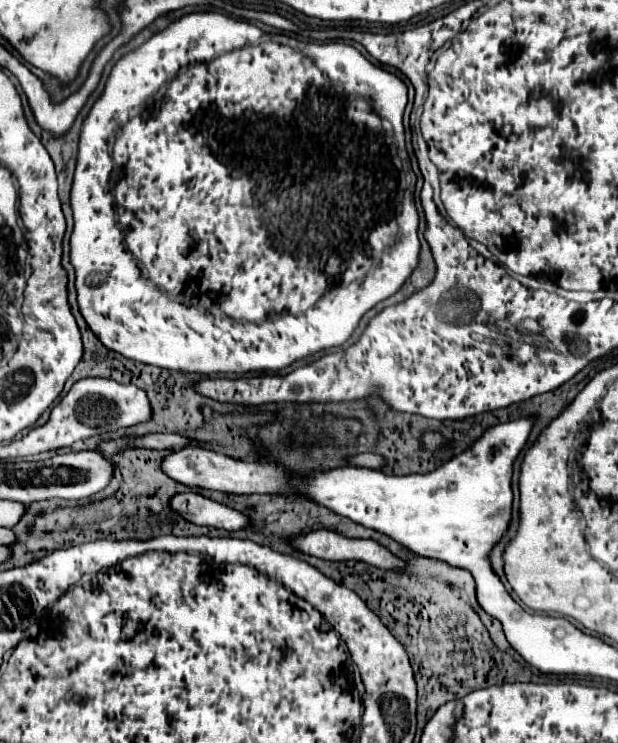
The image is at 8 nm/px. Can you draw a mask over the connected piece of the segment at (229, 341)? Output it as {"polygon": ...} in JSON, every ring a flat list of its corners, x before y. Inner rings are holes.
{"polygon":[[196,12,196,14,188,14,188,16,184,16,184,18,180,18,180,20,176,20,176,22,174,22,174,24,170,24,170,26,168,26,168,28,166,28,166,30,162,30,162,32,158,32,158,34,156,34,156,36,152,36,152,38,150,38,150,40,148,40,148,42,146,42,146,44,142,44,142,46,140,46,140,48,138,48,138,50,134,50,134,52,130,52,130,54,126,54,126,56,124,56,124,58,122,58,122,60,118,60,118,62,116,62,116,64,114,64,114,68,112,68,112,74,110,74,110,76,108,76,108,82,106,82,106,88,104,88,104,94,102,94,102,96,100,96,100,98,98,98,98,102,96,102,96,104,94,104,94,108,92,108,92,110,90,110,90,114,88,114,88,118,86,118,86,120,84,120,84,126,82,126,82,128,86,128,86,132,82,132,82,134,80,134,80,150,78,150,78,164,76,164,76,174,74,174,74,184,72,184,72,194,70,194,70,202,72,202,72,210,74,210,74,232,72,232,72,238,70,238,70,262,72,262,72,266,74,266,74,270,76,270,76,290,78,290,78,306,80,306,80,312,82,312,82,316,84,316,84,320,86,320,86,324,88,324,88,326,90,326,90,330,92,330,92,332,94,332,94,334,96,334,96,338,98,338,98,340,100,340,100,342,102,342,102,344,104,344,104,346,106,346,106,348,108,348,108,350,114,350,114,352,118,352,118,354,122,354,122,356,126,356,126,358,132,358,132,360,136,360,136,362,144,362,144,364,154,364,154,366,160,366,160,368,168,368,168,370,186,370,186,372,194,372,194,374,226,374,226,372,238,372,238,374,242,374,242,372,252,372,252,370,282,370,282,368,286,368,286,366,290,366,290,364,292,364,292,362,294,362,294,360,298,360,298,358,304,358,304,356,312,356,312,354,316,354,316,352,320,352,320,350,326,350,326,348,332,348,332,346,340,346,340,344,344,344,344,342,346,342,346,340,348,340,348,338,350,338,350,336,352,336,352,332,354,332,354,330,356,330,356,326,358,326,358,322,360,322,360,318,362,318,362,316,364,316,364,312,368,312,368,310,370,310,370,308,374,308,374,306,376,306,376,304,378,304,378,302,382,302,382,300,384,300,384,298,388,298,388,296,392,296,392,294,394,294,394,292,396,292,396,290,398,290,398,288,400,288,400,286,402,286,402,284,404,284,404,280,406,280,406,278,408,278,408,276,410,276,410,272,412,272,412,270,414,270,414,266,416,266,416,262,418,262,418,250,420,250,420,240,418,240,418,234,416,234,416,232,418,232,418,212,416,212,416,208,414,208,414,206,404,206,404,210,402,210,402,200,404,200,404,194,406,194,406,192,408,192,408,184,406,184,406,176,408,176,408,174,412,174,412,170,410,170,410,168,408,168,408,166,404,166,404,162,402,162,402,160,400,160,400,156,398,156,398,144,396,144,396,140,394,140,394,136,392,136,392,132,393,132,393,134,394,134,394,135,395,135,395,136,397,136,397,139,399,139,399,140,403,140,403,141,401,141,401,142,404,142,404,139,405,139,405,136,404,136,404,126,403,126,403,124,402,124,402,114,404,114,404,108,406,108,406,105,407,105,407,102,408,102,408,90,406,90,406,84,404,84,404,82,402,82,402,80,400,80,400,78,396,78,396,76,394,76,394,74,390,74,390,72,386,72,386,70,382,70,382,68,378,68,378,66,374,66,374,64,372,64,372,62,370,62,370,60,366,60,366,58,364,58,364,56,362,56,362,54,360,54,360,52,358,52,358,50,356,50,356,48,352,48,352,46,346,46,346,44,345,44,345,43,343,43,343,42,338,42,338,41,336,41,336,42,335,42,335,41,326,41,326,42,324,42,324,43,323,43,323,44,304,44,304,43,303,43,303,42,301,42,301,41,299,41,299,40,298,40,298,39,296,39,296,38,295,38,295,37,291,37,291,36,287,36,287,35,285,35,285,34,284,34,284,35,283,35,283,45,287,45,287,46,280,46,280,44,278,44,278,42,276,42,276,40,274,40,274,38,276,38,276,36,264,36,264,38,262,38,262,35,263,35,263,33,262,33,262,32,260,32,260,28,256,28,256,26,254,26,254,24,253,24,253,23,251,23,251,22,250,22,250,21,248,21,248,20,246,20,246,19,242,19,242,18,236,18,236,17,231,17,231,16,230,16,230,15,226,15,226,14,225,14,225,13,222,13,222,12],[324,74,326,74,326,76,328,76,328,78,330,78,330,80,332,80,332,82,340,82,340,84,342,84,342,86,344,86,344,92,346,92,346,94,348,94,348,96,362,96,362,98,364,98,364,100,362,100,362,98,348,98,348,96,344,96,344,94,342,94,342,92,340,92,340,90,338,90,338,88,336,88,336,86,332,86,332,84,330,84,330,80,328,80,328,78,326,78,326,76,324,76],[146,98,150,98,150,100,148,100,148,102,146,102,146,104,144,104,144,106,142,106,142,112,140,112,140,114,136,114,136,116,132,116,132,118,130,118,130,120,128,120,128,114,130,114,130,110,132,110,132,108,136,108,136,106,140,106,140,104,142,104,142,102,144,102,144,100,146,100],[374,112,376,112,376,114,378,114,378,116,380,116,380,118,382,118,382,120,386,120,386,122,390,122,390,124,391,124,391,126,392,126,392,132,388,132,388,128,386,128,386,126,384,126,384,122,382,122,382,120,378,120,378,116,374,116],[112,134,116,134,116,142,114,142,114,152,112,152,112,160,114,160,114,162,112,162,112,160,110,160,110,150,108,150,108,138,110,138,110,136,112,136],[170,140,172,140,172,144,184,144,184,166,180,166,180,164,178,164,178,168,176,168,176,164,174,164,174,160,172,160,172,146,170,146]]}

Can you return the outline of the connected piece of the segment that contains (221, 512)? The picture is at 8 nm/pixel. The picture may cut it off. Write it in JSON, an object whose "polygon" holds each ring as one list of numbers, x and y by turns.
{"polygon":[[196,492,176,494,170,500,170,508,182,514,184,520,198,524,198,526,214,526,224,530,240,530,248,524,248,518,224,504,208,500]]}

